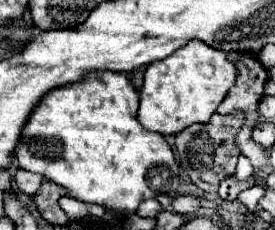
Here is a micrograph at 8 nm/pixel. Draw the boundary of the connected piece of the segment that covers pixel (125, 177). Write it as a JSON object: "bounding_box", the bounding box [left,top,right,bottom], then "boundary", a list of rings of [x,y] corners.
{"bounding_box":[16,71,178,214],"boundary":[[[94,71],[76,84],[64,84],[44,96],[44,100],[32,110],[32,118],[24,124],[20,148],[16,148],[18,166],[42,174],[44,178],[64,186],[70,194],[82,202],[102,204],[112,210],[132,214],[142,200],[154,198],[160,188],[170,180],[178,180],[178,164],[162,134],[148,132],[136,118],[138,92],[124,74],[112,71]]]}

